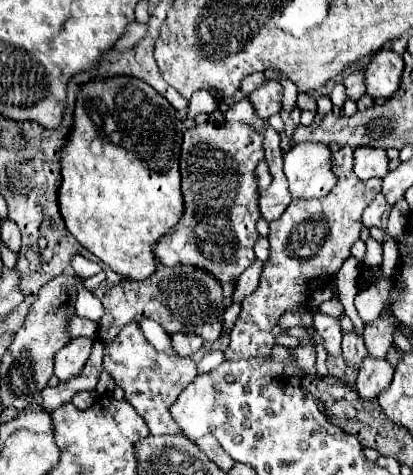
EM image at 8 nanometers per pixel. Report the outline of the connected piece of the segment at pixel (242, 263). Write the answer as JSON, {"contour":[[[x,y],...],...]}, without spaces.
{"contour":[[[204,122],[188,128],[184,132],[180,172],[182,172],[182,194],[184,194],[184,216],[172,234],[160,238],[154,252],[160,264],[164,266],[194,266],[210,272],[222,284],[224,298],[230,298],[234,292],[234,282],[238,276],[256,260],[254,244],[258,240],[256,222],[260,218],[258,208],[258,184],[256,184],[256,166],[264,160],[264,132],[256,130],[246,122]]]}

